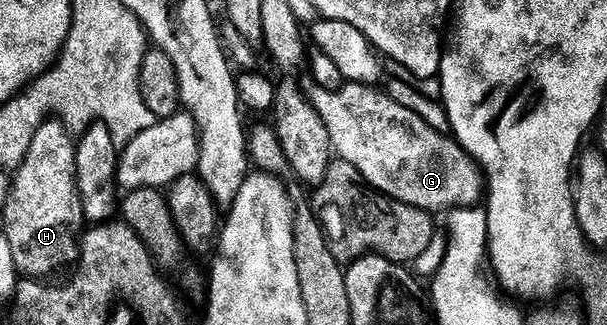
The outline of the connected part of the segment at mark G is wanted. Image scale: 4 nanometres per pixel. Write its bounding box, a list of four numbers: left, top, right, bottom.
[309,82,485,213]

